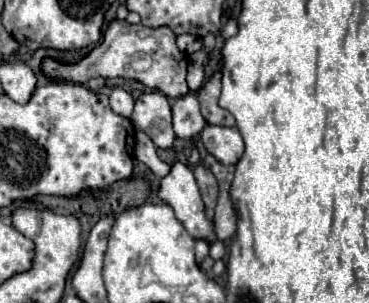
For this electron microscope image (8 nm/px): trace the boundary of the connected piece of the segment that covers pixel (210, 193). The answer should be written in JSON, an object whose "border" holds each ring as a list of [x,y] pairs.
{"border":[[[197,166],[197,168],[193,168],[193,172],[195,172],[197,186],[199,186],[203,204],[205,204],[205,214],[209,220],[213,220],[213,210],[215,210],[215,202],[217,202],[217,180],[205,166]]]}

